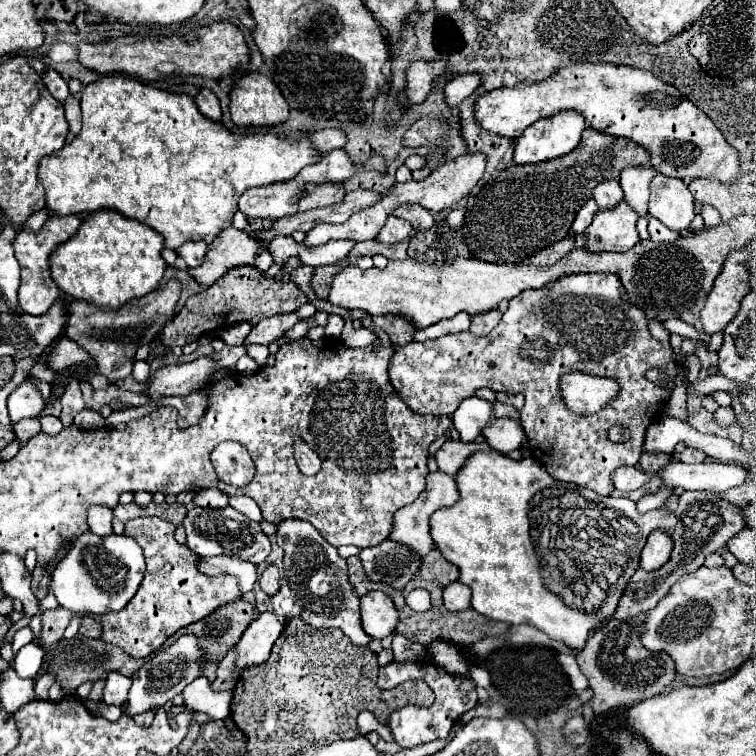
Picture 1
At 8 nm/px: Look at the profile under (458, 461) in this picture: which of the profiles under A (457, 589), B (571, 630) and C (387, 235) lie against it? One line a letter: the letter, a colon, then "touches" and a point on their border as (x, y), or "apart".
A: apart
B: touches (469, 456)
C: apart

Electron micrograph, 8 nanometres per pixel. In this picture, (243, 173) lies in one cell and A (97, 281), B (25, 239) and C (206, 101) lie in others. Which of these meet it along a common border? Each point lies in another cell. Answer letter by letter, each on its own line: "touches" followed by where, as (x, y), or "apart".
A: touches (131, 218)
B: touches (66, 215)
C: touches (202, 113)

